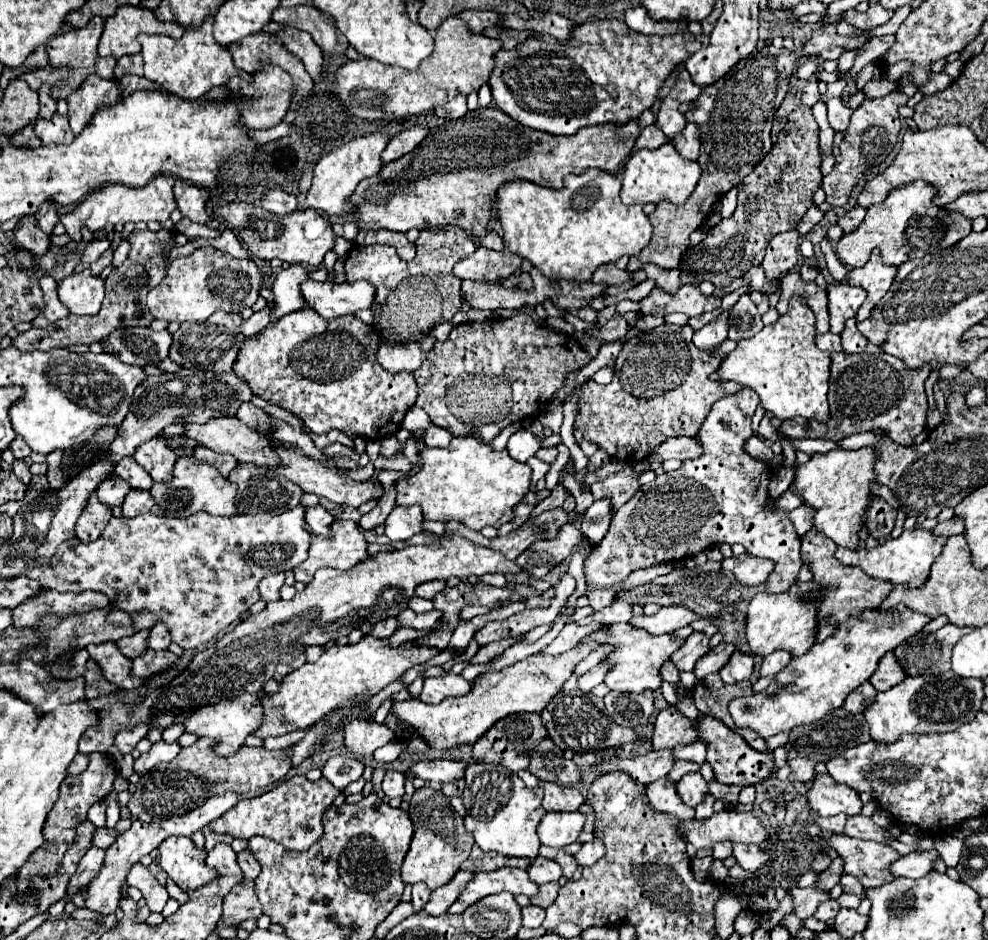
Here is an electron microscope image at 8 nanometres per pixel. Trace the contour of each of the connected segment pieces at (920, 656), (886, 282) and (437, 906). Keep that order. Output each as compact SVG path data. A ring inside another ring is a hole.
M948 623L934 633L912 635L894 655L908 675L938 675L950 669L952 647L964 633L966 629Z
M880 249L872 251L872 257L864 267L858 267L858 269L850 271L848 283L850 285L858 285L858 287L866 289L866 293L868 293L864 305L860 307L860 311L856 315L856 321L864 321L864 319L868 319L872 315L874 307L878 305L878 301L890 289L890 285L892 285L892 281L896 277L896 271L898 269L894 265L886 265L882 261Z
M458 871L458 875L454 875L454 879L442 887L442 891L434 891L430 895L430 901L426 903L424 911L430 913L430 915L440 915L440 913L446 913L448 907L458 899L458 895L466 889L468 881L472 879L472 871Z

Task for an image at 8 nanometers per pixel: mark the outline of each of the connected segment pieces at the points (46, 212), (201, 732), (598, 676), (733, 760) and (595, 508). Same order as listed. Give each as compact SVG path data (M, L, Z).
M50 203L44 207L40 207L38 209L38 213L34 215L34 219L36 219L36 223L40 225L40 229L46 233L46 235L50 235L52 233L52 229L54 229L54 225L58 223L58 215L56 215L56 209L54 207L50 207Z
M242 693L238 699L230 699L230 701L212 705L212 707L200 707L196 713L192 713L184 721L184 727L186 727L186 731L196 733L198 737L216 739L218 745L214 751L218 751L218 755L234 755L244 745L244 739L262 725L262 717L264 717L264 713L262 713L262 705L260 705L260 697Z
M606 661L598 663L598 665L596 665L596 667L592 667L586 675L582 675L582 677L580 677L578 687L580 687L582 691L590 691L592 687L596 687L596 685L600 685L600 683L604 681L604 677L606 677L606 673L608 673L608 669L610 669L610 667L606 667Z
M702 715L696 727L700 731L700 739L708 745L708 763L716 773L716 781L746 787L746 785L758 785L774 773L774 755L754 751L736 731L730 731L722 721Z
M608 497L606 499L598 499L598 501L594 501L592 507L588 507L580 529L594 545L598 545L604 539L612 517L614 517L612 501Z

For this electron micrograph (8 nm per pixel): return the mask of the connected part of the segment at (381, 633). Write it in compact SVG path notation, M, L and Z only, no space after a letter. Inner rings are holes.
M388 617L384 621L378 621L374 625L374 631L370 633L372 637L378 637L378 639L384 639L384 637L392 637L396 631L398 631L398 619L396 617Z

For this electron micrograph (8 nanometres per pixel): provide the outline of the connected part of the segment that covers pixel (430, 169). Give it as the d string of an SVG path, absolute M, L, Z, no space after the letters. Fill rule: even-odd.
M486 107L442 123L430 129L430 133L406 157L388 163L382 175L364 179L356 187L350 203L354 203L352 215L356 215L358 229L406 233L408 229L456 225L480 239L492 217L490 197L494 199L504 183L528 179L542 187L560 189L564 175L580 175L590 167L616 175L632 155L640 135L640 121L632 119L622 127L614 123L584 127L576 135L562 137L524 127L496 107ZM538 151L544 155L534 155Z

